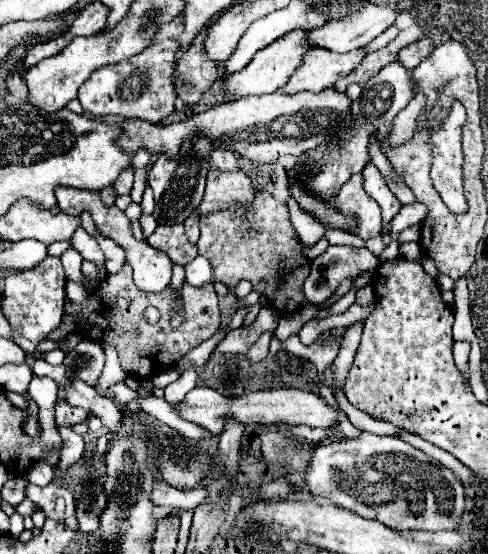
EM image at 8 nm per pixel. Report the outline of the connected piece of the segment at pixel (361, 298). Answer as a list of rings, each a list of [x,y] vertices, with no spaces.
[[[364,286],[364,288],[360,288],[358,294],[356,294],[356,304],[360,304],[360,306],[368,306],[368,304],[372,304],[372,302],[376,302],[374,288],[372,288],[372,286]]]

